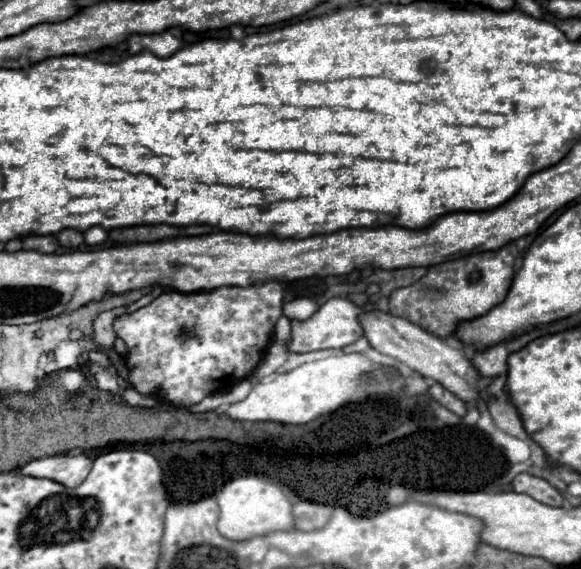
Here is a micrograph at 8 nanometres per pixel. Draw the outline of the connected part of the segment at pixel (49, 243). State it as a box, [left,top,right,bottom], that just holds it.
[22,235,56,253]

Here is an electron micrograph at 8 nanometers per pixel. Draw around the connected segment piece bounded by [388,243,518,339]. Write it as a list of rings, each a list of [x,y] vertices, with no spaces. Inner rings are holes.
[[[508,243],[498,251],[466,255],[460,259],[444,261],[440,265],[432,265],[420,281],[392,291],[392,295],[388,297],[390,313],[396,317],[404,317],[420,325],[428,333],[446,339],[456,331],[456,325],[460,321],[480,317],[504,301],[514,277],[516,257],[518,257],[516,245]],[[472,273],[480,275],[478,281],[470,281]]]

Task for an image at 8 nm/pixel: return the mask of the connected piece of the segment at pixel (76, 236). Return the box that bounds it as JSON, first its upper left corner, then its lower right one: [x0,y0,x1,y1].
[58,229,84,249]

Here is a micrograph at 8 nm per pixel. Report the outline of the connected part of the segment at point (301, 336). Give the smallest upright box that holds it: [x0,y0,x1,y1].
[286,297,362,353]

